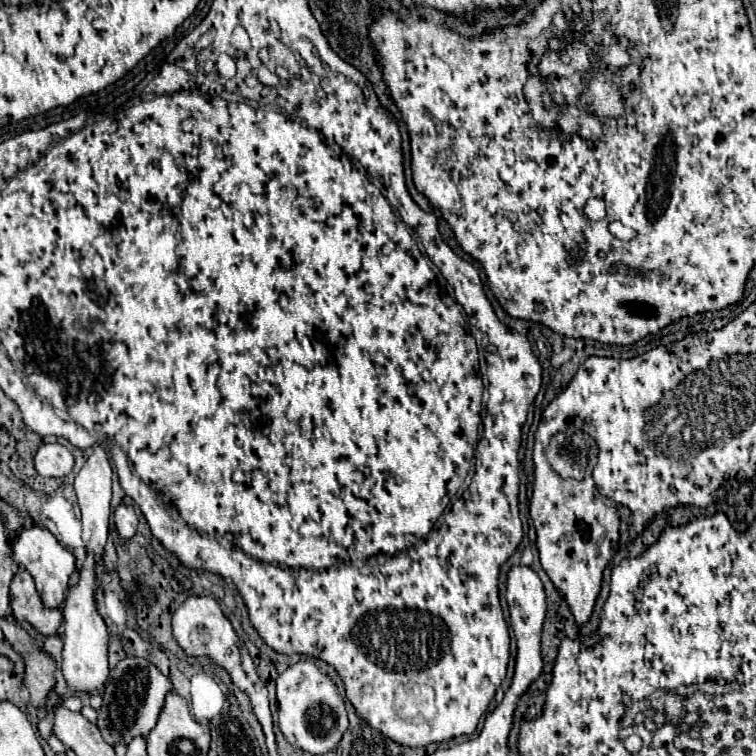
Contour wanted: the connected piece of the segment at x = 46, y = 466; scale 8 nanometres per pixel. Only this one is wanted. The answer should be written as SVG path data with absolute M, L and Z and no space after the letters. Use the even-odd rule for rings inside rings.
M61 442L43 444L35 454L35 468L41 476L61 478L73 470L73 454Z

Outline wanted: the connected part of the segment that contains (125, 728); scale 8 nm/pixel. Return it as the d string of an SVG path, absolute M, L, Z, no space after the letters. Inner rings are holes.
M137 656L123 658L111 672L105 684L103 704L97 710L99 712L97 726L103 738L111 746L115 746L115 744L129 744L131 738L135 736L147 736L157 724L161 706L165 704L165 696L171 690L173 684L169 682L169 678L165 678L165 674L161 674L161 670L157 670L157 666L153 666L153 662Z

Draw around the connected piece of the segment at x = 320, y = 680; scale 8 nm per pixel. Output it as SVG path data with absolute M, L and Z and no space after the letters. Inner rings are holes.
M299 660L277 676L277 704L279 704L279 728L285 738L309 752L325 754L337 746L349 728L345 700L339 696L335 682L313 662Z

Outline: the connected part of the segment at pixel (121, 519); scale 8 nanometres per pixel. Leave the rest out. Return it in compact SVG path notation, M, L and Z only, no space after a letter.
M121 504L121 506L115 510L113 516L115 516L115 526L117 526L119 536L125 538L125 540L129 540L129 538L135 534L135 530L137 530L137 522L139 522L139 518L137 518L133 506Z

